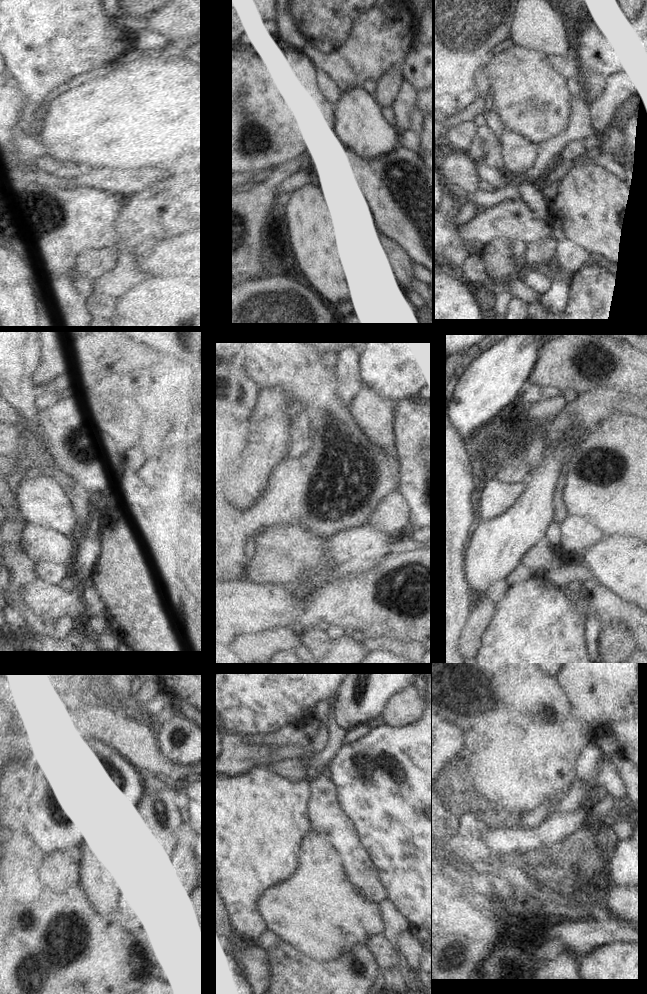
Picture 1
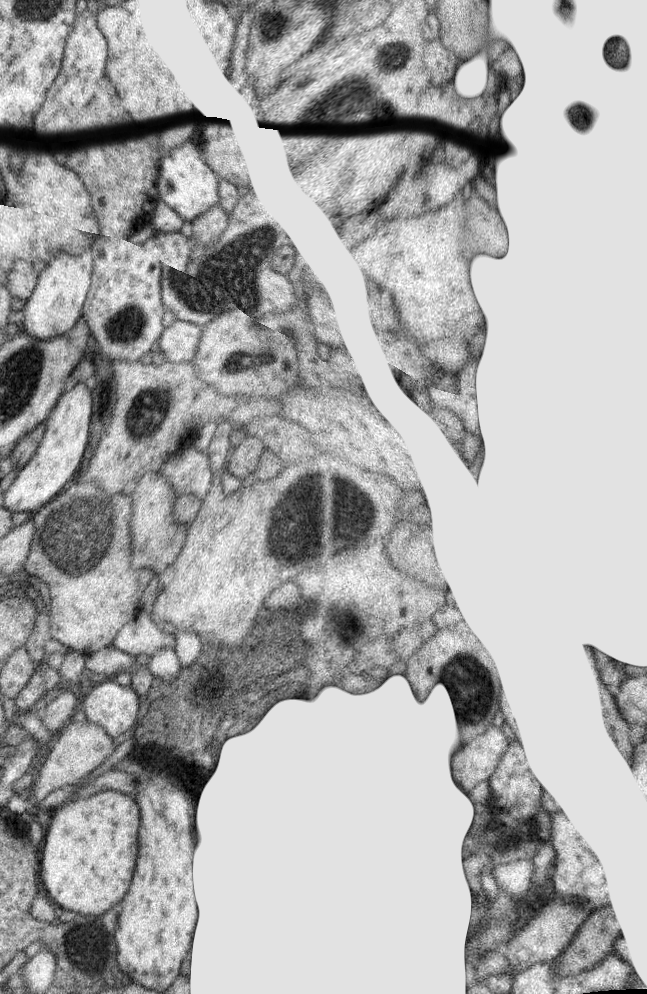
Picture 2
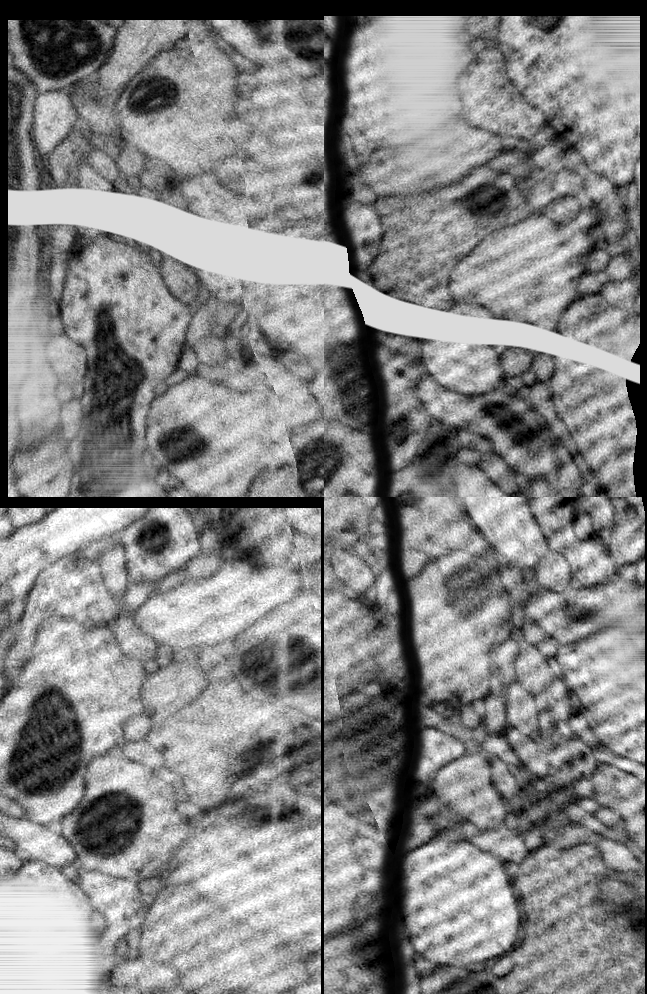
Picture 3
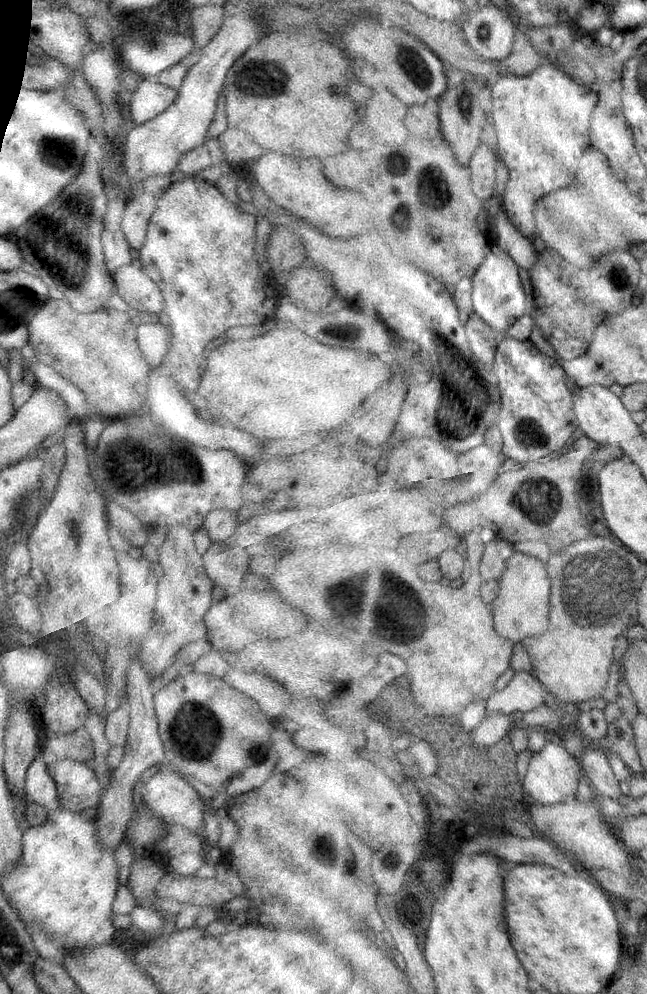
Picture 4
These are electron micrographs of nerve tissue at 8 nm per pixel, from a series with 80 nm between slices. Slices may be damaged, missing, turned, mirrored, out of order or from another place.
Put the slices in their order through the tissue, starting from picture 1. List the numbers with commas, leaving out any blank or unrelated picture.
1, 4, 2, 3

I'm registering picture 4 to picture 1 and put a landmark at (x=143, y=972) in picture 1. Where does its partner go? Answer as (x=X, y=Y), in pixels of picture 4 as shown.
(x=491, y=246)

